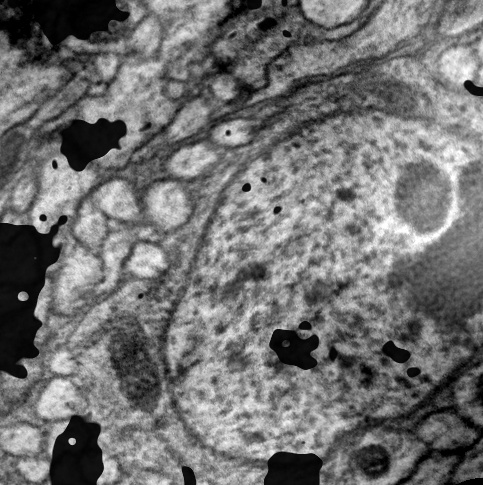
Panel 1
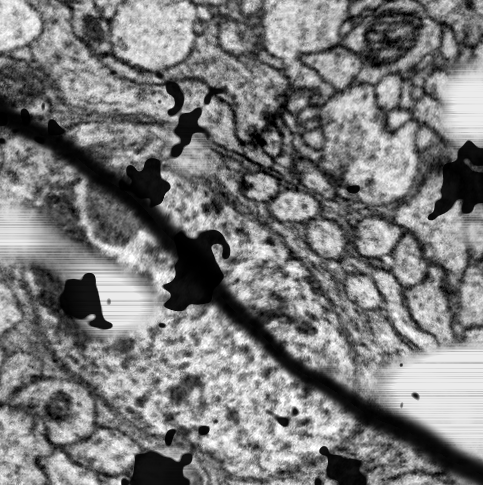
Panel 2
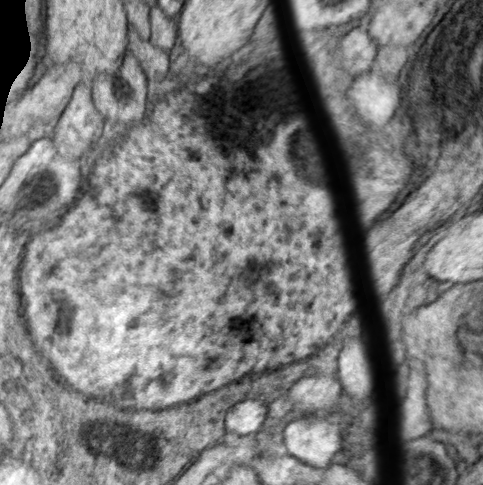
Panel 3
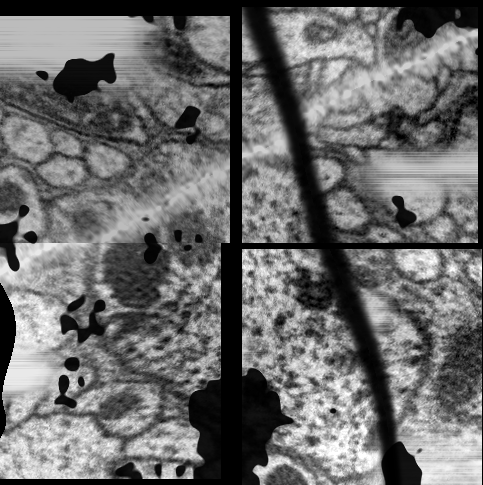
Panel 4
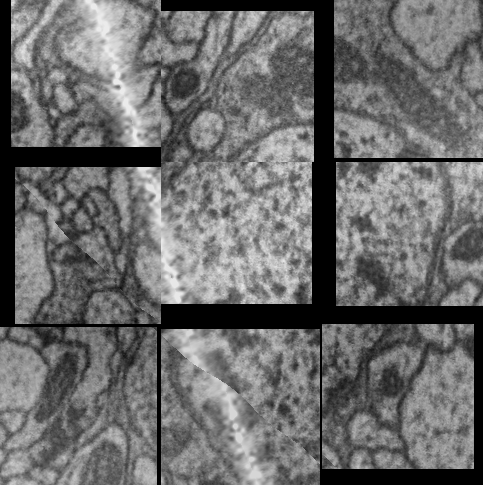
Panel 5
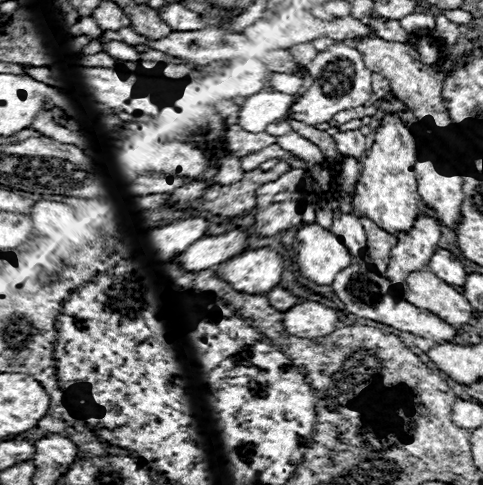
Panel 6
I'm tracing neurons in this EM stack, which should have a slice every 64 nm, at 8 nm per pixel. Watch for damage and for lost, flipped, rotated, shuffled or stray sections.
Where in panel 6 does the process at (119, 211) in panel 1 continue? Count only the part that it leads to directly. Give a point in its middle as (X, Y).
(323, 257)

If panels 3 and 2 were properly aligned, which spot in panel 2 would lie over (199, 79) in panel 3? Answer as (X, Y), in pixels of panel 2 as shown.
(41, 323)

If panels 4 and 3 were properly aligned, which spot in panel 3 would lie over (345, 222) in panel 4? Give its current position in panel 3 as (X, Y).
(305, 383)

